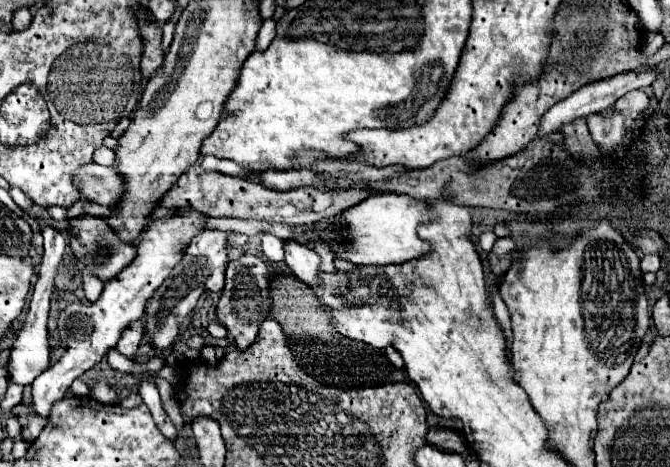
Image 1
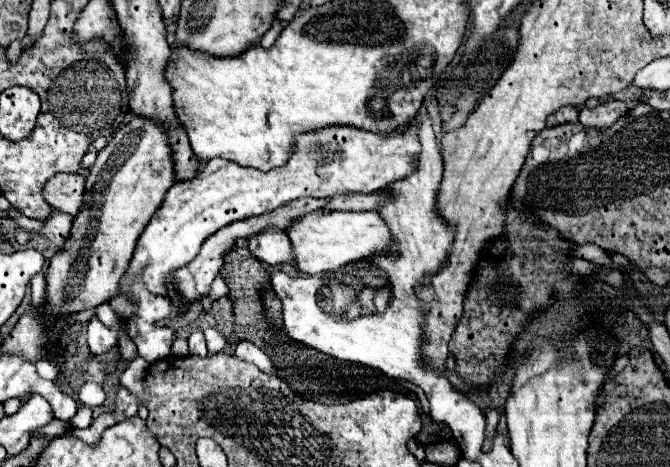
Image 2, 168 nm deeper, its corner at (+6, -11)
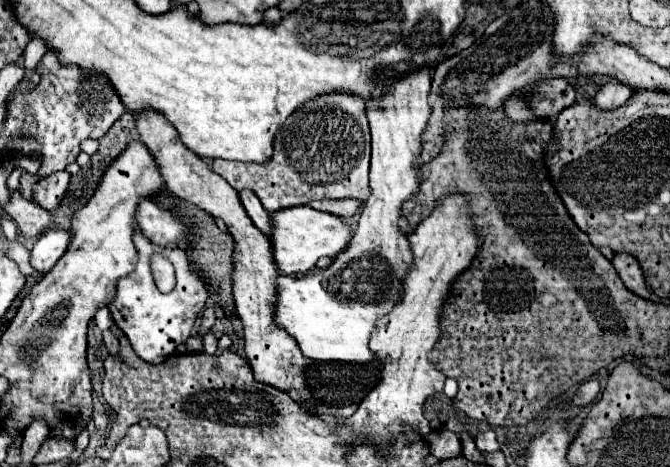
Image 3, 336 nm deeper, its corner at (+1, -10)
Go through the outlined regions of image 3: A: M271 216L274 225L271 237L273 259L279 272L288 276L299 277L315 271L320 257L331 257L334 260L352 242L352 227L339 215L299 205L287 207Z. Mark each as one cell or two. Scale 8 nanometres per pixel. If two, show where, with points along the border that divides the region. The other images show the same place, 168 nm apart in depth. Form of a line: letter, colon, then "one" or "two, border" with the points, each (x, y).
A: one

